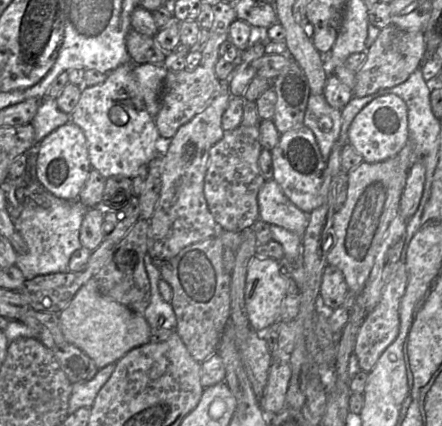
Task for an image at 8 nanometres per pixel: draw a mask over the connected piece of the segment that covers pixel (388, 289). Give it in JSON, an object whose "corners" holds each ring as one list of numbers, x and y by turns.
{"corners":[[400,261,386,283,378,304,366,314,357,333,354,354,362,371,370,372,385,349,397,338,400,328,400,304,408,283,406,265]]}

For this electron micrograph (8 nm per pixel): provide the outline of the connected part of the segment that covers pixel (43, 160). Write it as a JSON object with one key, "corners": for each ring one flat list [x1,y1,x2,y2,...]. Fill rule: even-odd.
{"corners":[[71,120,55,129,41,141,36,175,39,183,54,196,67,200,79,198,91,169,84,132]]}

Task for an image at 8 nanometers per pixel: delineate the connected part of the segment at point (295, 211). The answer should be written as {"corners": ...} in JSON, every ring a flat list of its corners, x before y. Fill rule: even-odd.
{"corners":[[266,180,258,192,259,219,303,236,308,215,296,207,283,193,278,183]]}

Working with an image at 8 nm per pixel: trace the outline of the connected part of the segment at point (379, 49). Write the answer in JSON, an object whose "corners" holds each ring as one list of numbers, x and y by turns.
{"corners":[[395,25,381,29,355,74,353,97,364,97,404,83,415,70,421,68,425,55,426,41,422,31,404,30]]}

